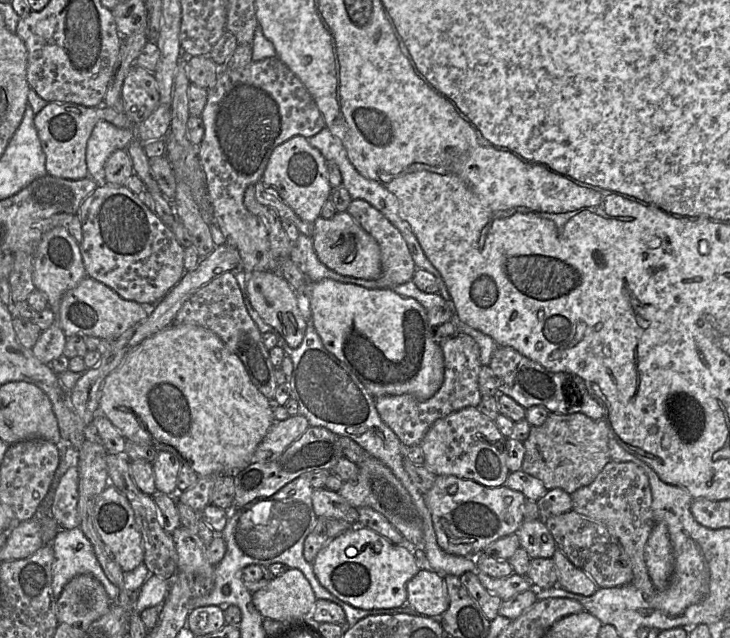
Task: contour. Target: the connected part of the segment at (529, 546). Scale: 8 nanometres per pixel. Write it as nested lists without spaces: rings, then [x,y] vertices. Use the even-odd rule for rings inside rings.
[[[524,519],[515,534],[531,559],[552,558],[557,549],[551,532],[541,519]]]

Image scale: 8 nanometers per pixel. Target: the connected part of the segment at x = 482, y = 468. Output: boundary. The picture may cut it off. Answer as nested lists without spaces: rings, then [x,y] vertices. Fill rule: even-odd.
[[[466,407],[435,421],[419,446],[424,455],[424,465],[437,476],[456,476],[487,487],[500,487],[510,473],[506,464],[507,438],[477,407]]]

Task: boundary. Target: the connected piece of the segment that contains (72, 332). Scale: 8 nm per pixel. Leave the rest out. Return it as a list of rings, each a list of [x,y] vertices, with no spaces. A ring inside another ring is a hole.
[[[86,276],[80,283],[68,290],[62,297],[60,303],[60,327],[65,336],[95,336],[100,339],[115,340],[120,337],[125,331],[137,324],[139,321],[148,316],[149,309],[132,300],[123,299],[109,286],[104,283]]]

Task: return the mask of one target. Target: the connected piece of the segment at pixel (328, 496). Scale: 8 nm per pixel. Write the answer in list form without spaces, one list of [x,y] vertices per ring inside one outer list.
[[[326,488],[314,489],[312,505],[317,517],[325,516],[344,520],[352,525],[359,525],[358,509],[351,506],[337,492]]]

